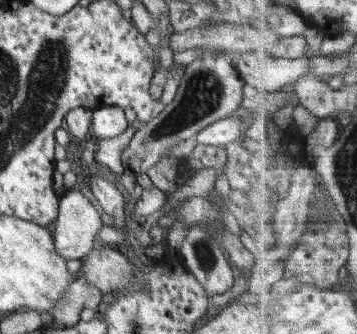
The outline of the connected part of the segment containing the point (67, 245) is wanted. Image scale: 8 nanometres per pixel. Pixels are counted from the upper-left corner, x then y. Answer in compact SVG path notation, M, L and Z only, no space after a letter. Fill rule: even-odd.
M76 188L59 196L57 210L53 228L56 251L65 260L81 260L98 244L96 236L104 227L101 212Z

